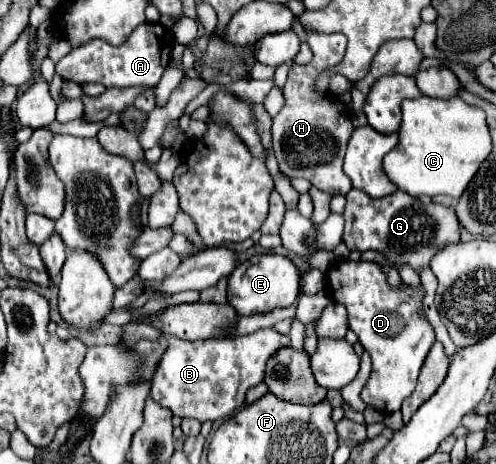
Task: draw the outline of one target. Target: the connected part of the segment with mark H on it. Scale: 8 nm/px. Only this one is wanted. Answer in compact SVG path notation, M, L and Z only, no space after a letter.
M308 33L308 45L314 51L314 59L308 65L290 67L288 81L284 87L286 105L274 117L274 125L272 125L274 153L278 159L278 167L284 175L304 177L314 187L330 195L346 195L352 189L352 183L344 175L342 163L344 163L348 139L354 131L352 117L348 115L340 99L336 101L334 95L316 91L318 75L322 75L322 71L342 61L342 55L346 49L346 37L342 33L332 33L332 35Z

